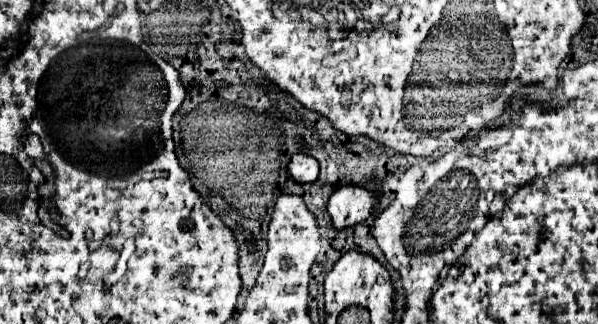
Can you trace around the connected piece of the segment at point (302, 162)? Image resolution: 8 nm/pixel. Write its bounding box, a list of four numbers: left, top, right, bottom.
[288,154,320,182]

